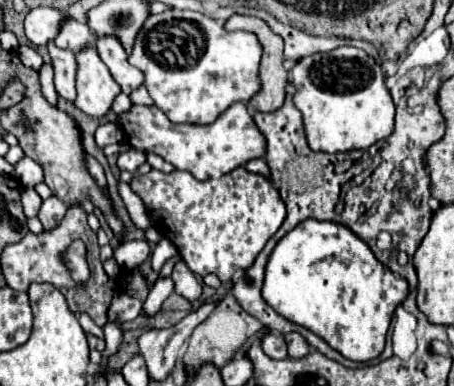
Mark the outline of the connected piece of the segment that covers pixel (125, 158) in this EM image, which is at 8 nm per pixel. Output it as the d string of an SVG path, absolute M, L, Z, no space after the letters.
M129 149L125 153L119 153L119 159L117 159L117 167L123 171L131 171L135 173L139 165L145 163L145 153L143 151L135 151L135 149Z

